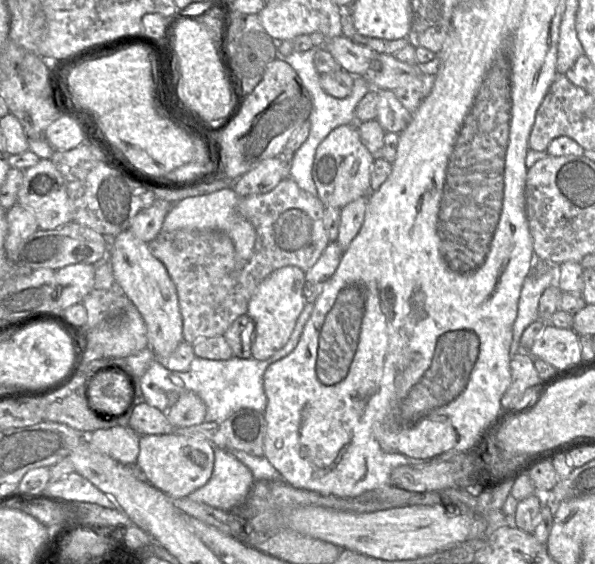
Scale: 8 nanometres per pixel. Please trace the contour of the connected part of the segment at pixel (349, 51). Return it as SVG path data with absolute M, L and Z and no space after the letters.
M344 35L327 39L324 47L341 68L353 76L364 76L370 68L371 61L379 54L368 46L351 41Z

